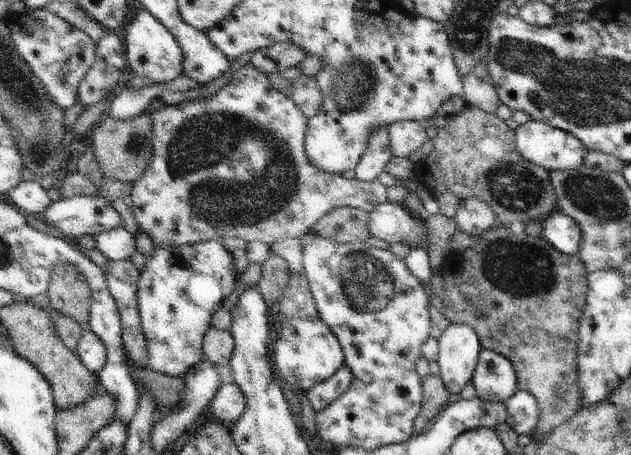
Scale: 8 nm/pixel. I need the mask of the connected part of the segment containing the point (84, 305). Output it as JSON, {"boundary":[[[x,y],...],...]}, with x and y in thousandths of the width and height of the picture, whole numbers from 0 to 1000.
{"boundary":[[[114,578],[87,580],[81,593],[71,646],[79,668],[90,681],[92,690],[108,692],[120,708],[130,712],[143,699],[143,675],[146,664],[146,640],[133,600]]]}

